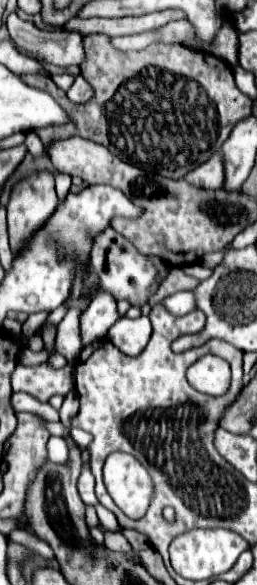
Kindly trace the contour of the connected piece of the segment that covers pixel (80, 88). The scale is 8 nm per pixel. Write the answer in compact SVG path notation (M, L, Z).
M76 76L72 88L70 88L66 94L68 94L68 98L70 98L72 102L86 102L86 100L92 96L92 88L90 88L90 84L84 80L84 76Z

